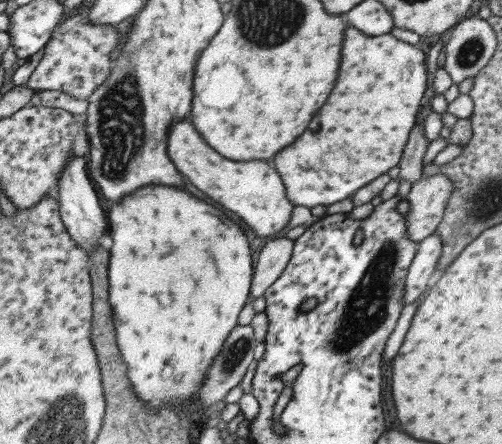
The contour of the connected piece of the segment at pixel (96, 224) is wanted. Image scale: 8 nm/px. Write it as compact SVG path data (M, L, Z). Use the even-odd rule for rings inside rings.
M73 156L68 164L64 165L58 181L56 198L60 207L60 216L65 228L82 248L85 248L89 255L92 249L99 246L99 238L109 231L103 207L99 204L97 191L88 177L87 161L84 156Z

